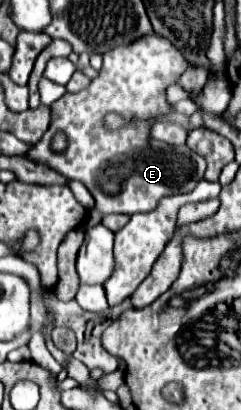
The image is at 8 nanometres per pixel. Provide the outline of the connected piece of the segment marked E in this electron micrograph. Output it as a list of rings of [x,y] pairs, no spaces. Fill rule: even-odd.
[[[152,32],[132,44],[120,44],[120,48],[108,50],[104,54],[104,66],[88,88],[76,94],[66,92],[50,106],[50,128],[24,156],[44,160],[48,168],[56,168],[64,178],[78,180],[90,190],[96,204],[88,212],[86,228],[100,224],[108,214],[150,212],[160,198],[190,192],[204,178],[206,162],[202,156],[186,146],[168,146],[148,136],[152,119],[174,112],[174,106],[166,102],[166,88],[176,84],[186,68],[180,66],[178,48]],[[112,112],[124,116],[128,128],[108,130],[104,116]],[[56,132],[68,136],[68,150],[64,154],[54,154],[48,148]]]

